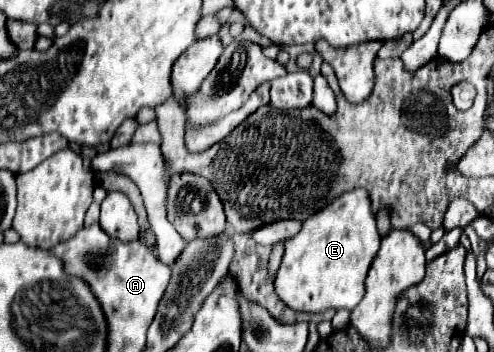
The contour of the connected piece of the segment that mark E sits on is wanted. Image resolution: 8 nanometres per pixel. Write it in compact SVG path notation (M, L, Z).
M347 191L319 213L307 217L299 235L285 243L285 255L273 283L275 293L293 311L351 311L365 295L365 277L379 251L379 243L381 235L375 227L367 191Z

